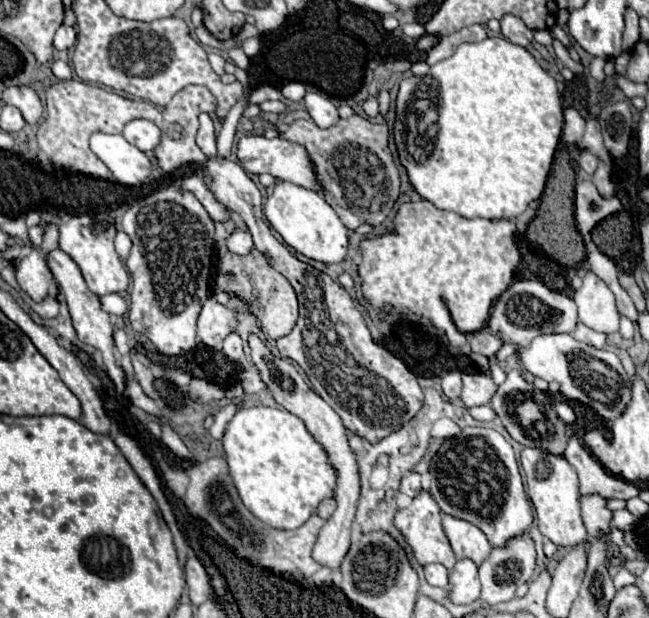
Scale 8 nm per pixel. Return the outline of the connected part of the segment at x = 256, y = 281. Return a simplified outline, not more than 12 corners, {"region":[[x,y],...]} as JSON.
{"region":[[257,249],[227,251],[217,289],[243,299],[265,335],[297,323],[297,295]]}

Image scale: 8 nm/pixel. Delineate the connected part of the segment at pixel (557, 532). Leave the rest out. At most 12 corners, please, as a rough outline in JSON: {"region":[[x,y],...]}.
{"region":[[521,449],[526,493],[543,537],[589,535],[577,473],[563,455]]}

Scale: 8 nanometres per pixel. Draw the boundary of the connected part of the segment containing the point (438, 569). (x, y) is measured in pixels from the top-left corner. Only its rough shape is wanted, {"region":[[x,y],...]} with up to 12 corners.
{"region":[[441,563],[425,565],[429,585],[447,587],[449,571]]}

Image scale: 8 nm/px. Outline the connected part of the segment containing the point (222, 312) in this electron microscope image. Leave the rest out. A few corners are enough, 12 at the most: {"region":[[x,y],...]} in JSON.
{"region":[[215,297],[203,303],[197,321],[197,339],[221,349],[235,329],[231,309]]}

